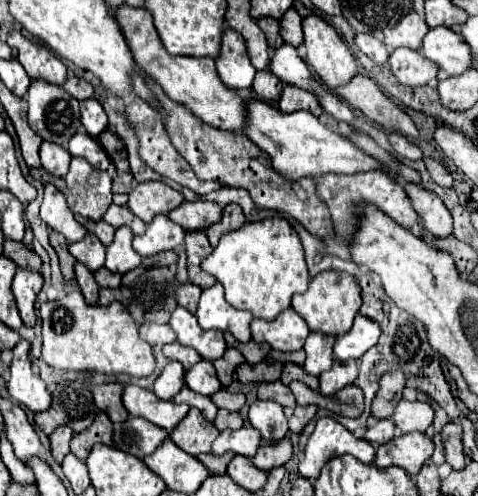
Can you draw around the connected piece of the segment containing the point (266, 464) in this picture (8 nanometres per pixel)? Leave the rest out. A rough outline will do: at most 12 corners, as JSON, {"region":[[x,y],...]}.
{"region":[[289,439],[263,443],[251,459],[261,471],[285,465],[293,455]]}

